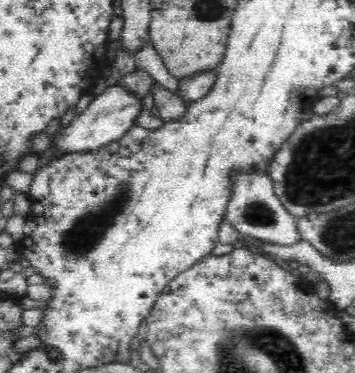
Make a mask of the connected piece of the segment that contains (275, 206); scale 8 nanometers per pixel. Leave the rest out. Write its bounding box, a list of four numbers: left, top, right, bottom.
[225,171,301,246]

